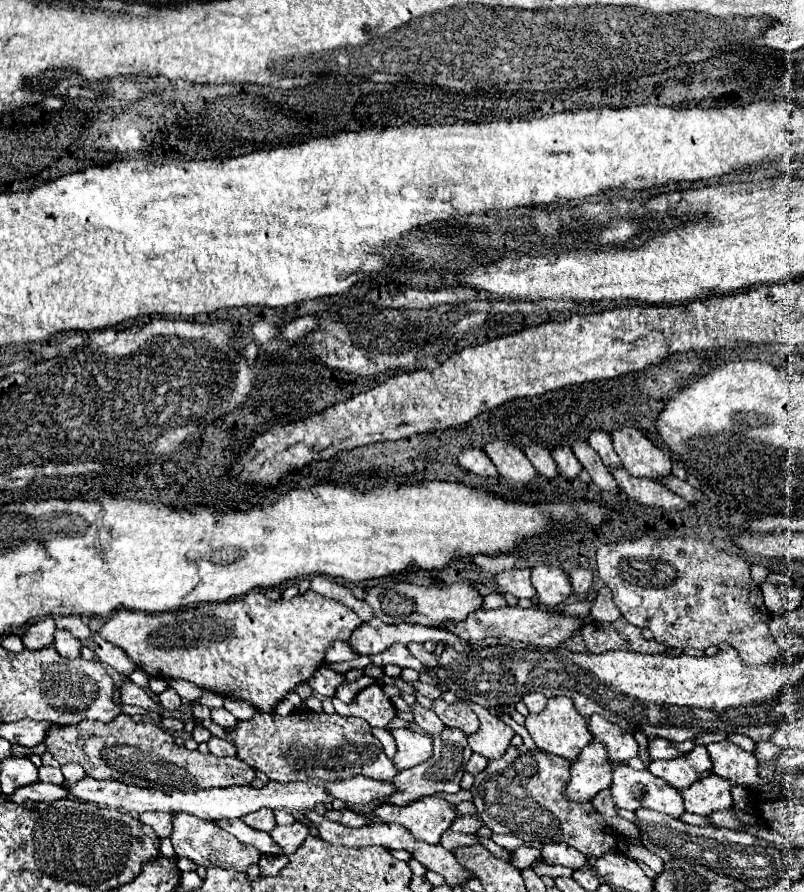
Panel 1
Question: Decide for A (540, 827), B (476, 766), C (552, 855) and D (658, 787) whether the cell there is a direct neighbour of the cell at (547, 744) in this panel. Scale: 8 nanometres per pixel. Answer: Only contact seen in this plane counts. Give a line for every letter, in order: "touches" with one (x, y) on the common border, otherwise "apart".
A: touches (554, 754)
B: apart
C: apart
D: apart

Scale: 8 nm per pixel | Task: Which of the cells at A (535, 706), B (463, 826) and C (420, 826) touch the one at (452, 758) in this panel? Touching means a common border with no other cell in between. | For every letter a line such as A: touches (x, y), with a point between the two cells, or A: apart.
A: apart
B: apart
C: touches (409, 803)

